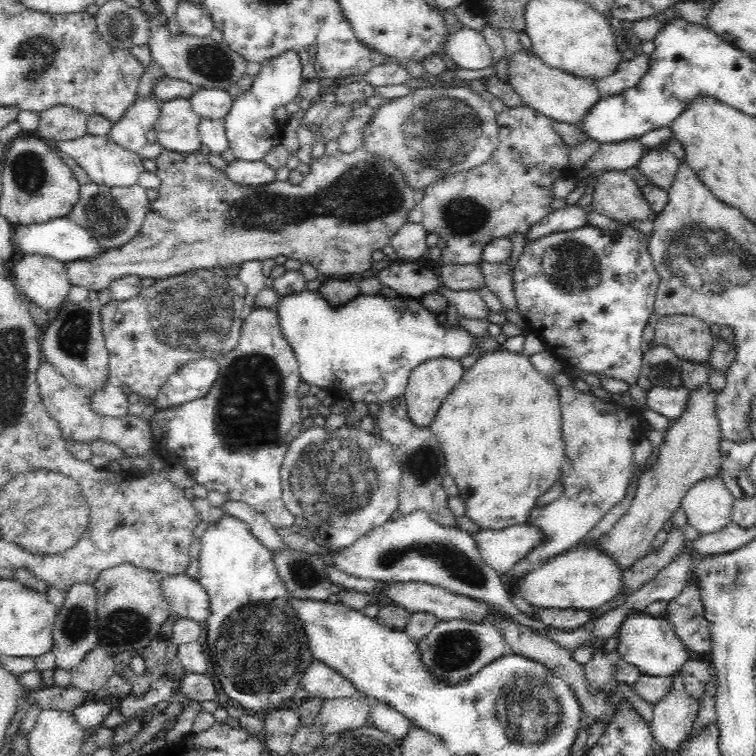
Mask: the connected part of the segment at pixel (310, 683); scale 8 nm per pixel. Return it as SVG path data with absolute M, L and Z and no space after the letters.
M316 659L306 667L299 686L308 692L308 696L320 697L322 700L362 696L350 680Z

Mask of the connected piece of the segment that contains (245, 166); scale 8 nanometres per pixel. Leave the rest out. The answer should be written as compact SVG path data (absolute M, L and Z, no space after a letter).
M235 159L227 163L223 173L232 182L241 185L261 185L274 181L275 170L270 168L263 160L248 162Z

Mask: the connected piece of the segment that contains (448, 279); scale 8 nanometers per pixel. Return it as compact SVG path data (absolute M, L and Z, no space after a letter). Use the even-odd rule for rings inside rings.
M477 263L470 265L444 264L438 268L438 278L448 290L479 290L485 280Z

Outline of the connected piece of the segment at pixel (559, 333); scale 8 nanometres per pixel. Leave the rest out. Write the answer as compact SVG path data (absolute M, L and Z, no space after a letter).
M588 224L568 232L554 232L527 242L512 271L518 314L525 319L528 330L540 337L559 361L599 378L622 380L629 386L637 384L644 357L642 332L649 324L649 315L654 312L660 284L648 251L646 233L626 225L614 234Z

